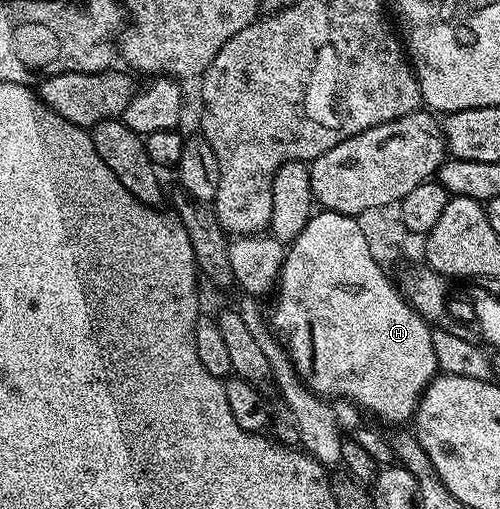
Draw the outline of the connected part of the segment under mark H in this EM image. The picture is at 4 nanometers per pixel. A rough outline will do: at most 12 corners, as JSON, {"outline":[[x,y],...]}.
{"outline":[[319,209],[268,322],[310,391],[406,424],[432,326]]}

